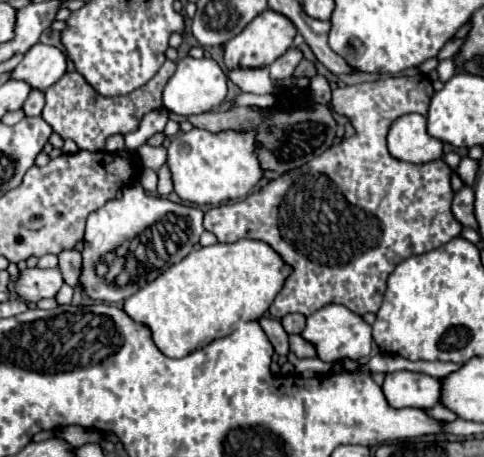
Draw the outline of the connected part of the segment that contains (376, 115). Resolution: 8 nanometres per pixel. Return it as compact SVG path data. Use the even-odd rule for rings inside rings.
M391 76L377 82L363 82L357 86L343 86L333 90L331 106L337 114L349 116L357 134L331 146L321 156L313 158L299 170L283 174L281 178L269 182L257 194L249 194L245 200L221 204L205 214L205 228L217 236L219 242L237 242L241 238L253 238L267 242L281 258L293 266L283 290L277 294L269 308L273 318L283 318L289 312L299 312L311 316L327 304L343 304L357 314L377 312L385 294L385 284L389 274L403 260L439 248L441 244L453 240L461 234L463 226L455 220L451 212L451 168L443 160L433 160L427 164L409 164L393 158L387 150L389 126L403 114L419 112L427 114L427 106L433 96L433 86L427 76ZM327 260L327 278L317 276L319 264Z

